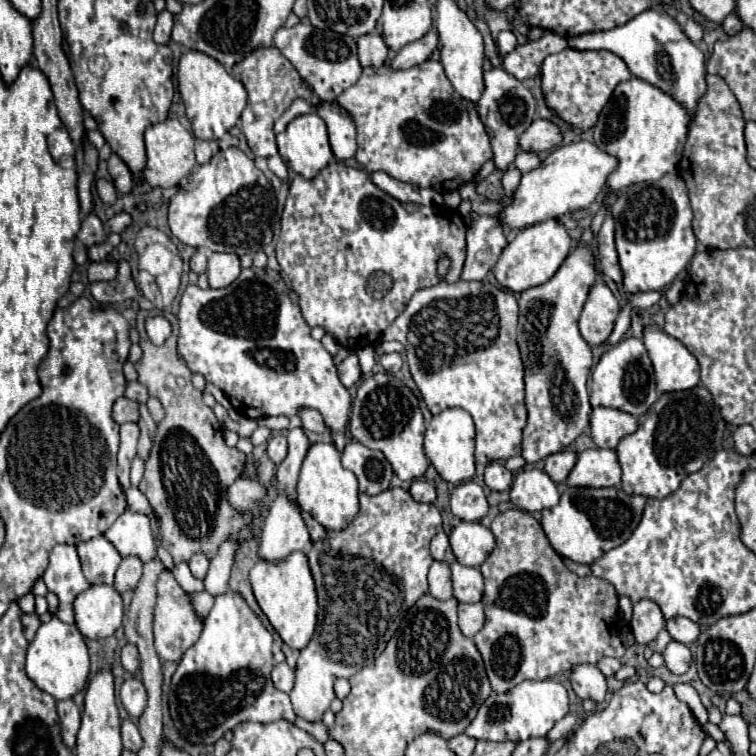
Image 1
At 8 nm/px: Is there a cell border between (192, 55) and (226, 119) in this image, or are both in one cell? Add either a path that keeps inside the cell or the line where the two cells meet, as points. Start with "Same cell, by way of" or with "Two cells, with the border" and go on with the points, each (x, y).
Same cell, by way of (200, 82)

